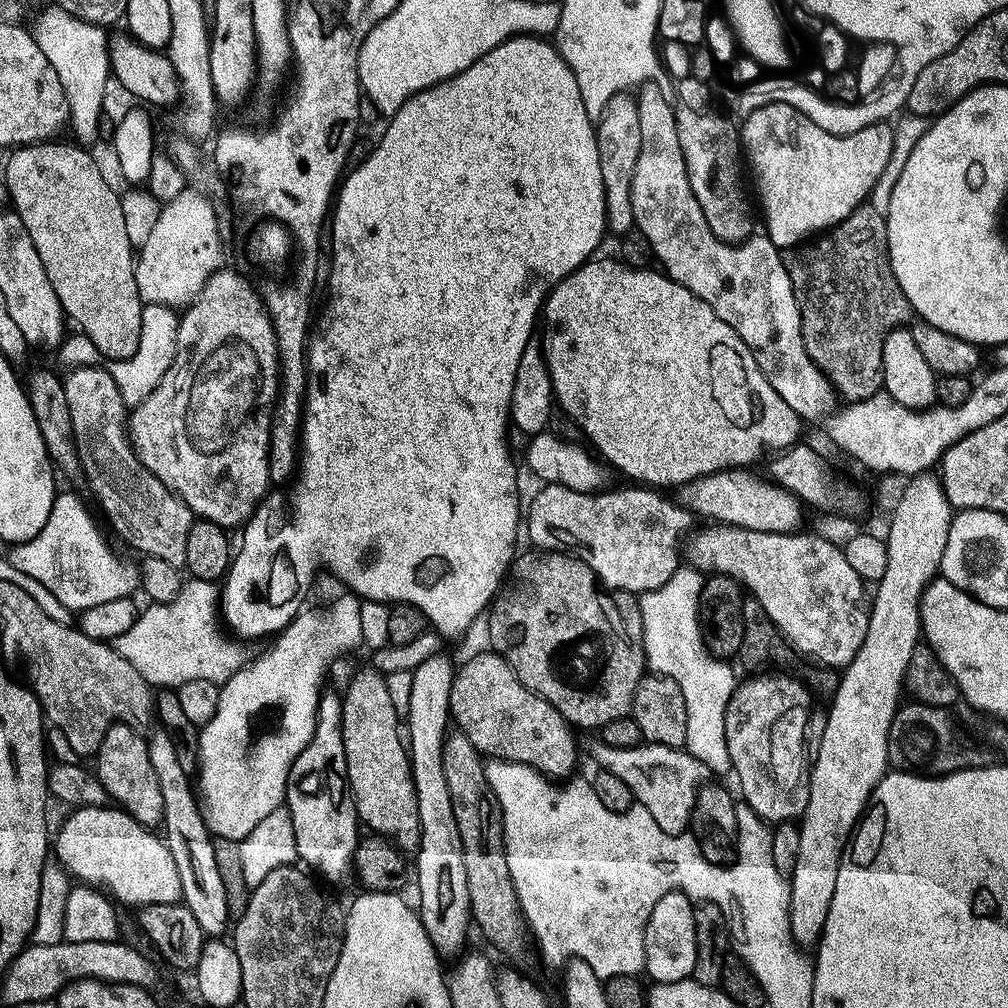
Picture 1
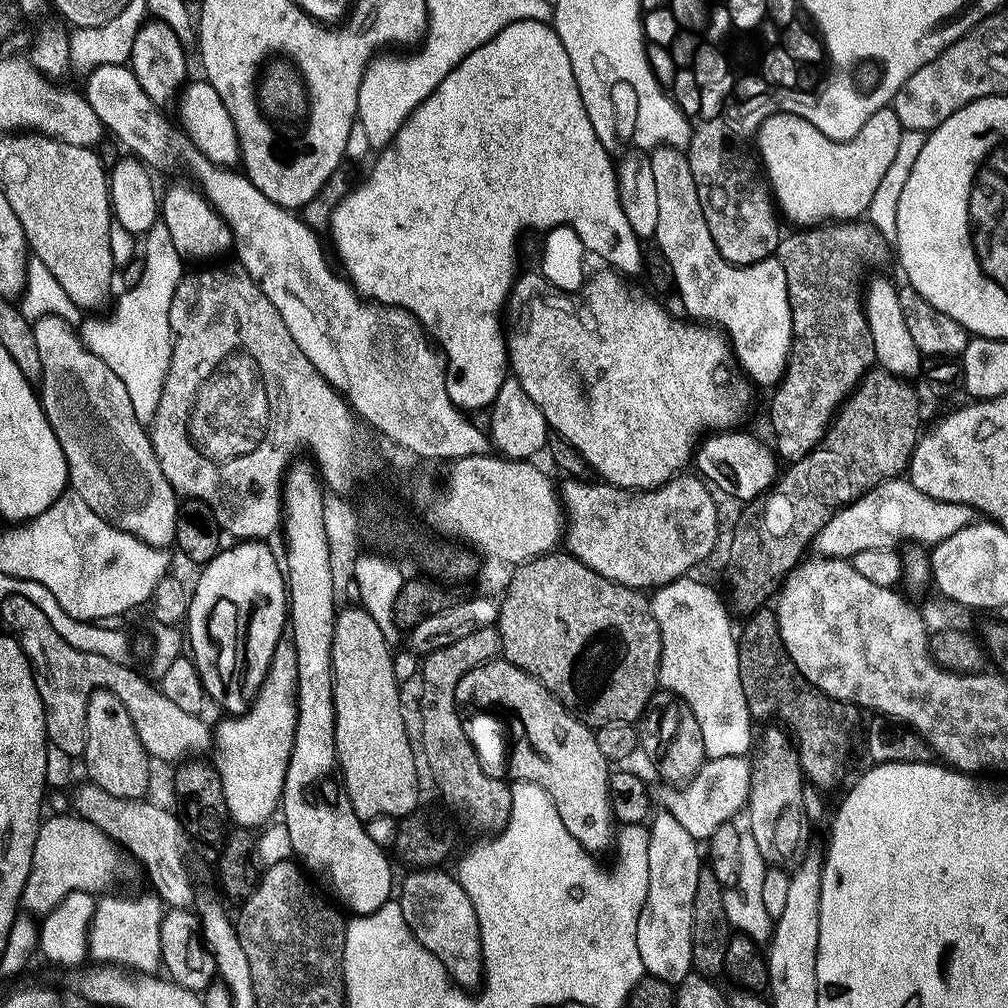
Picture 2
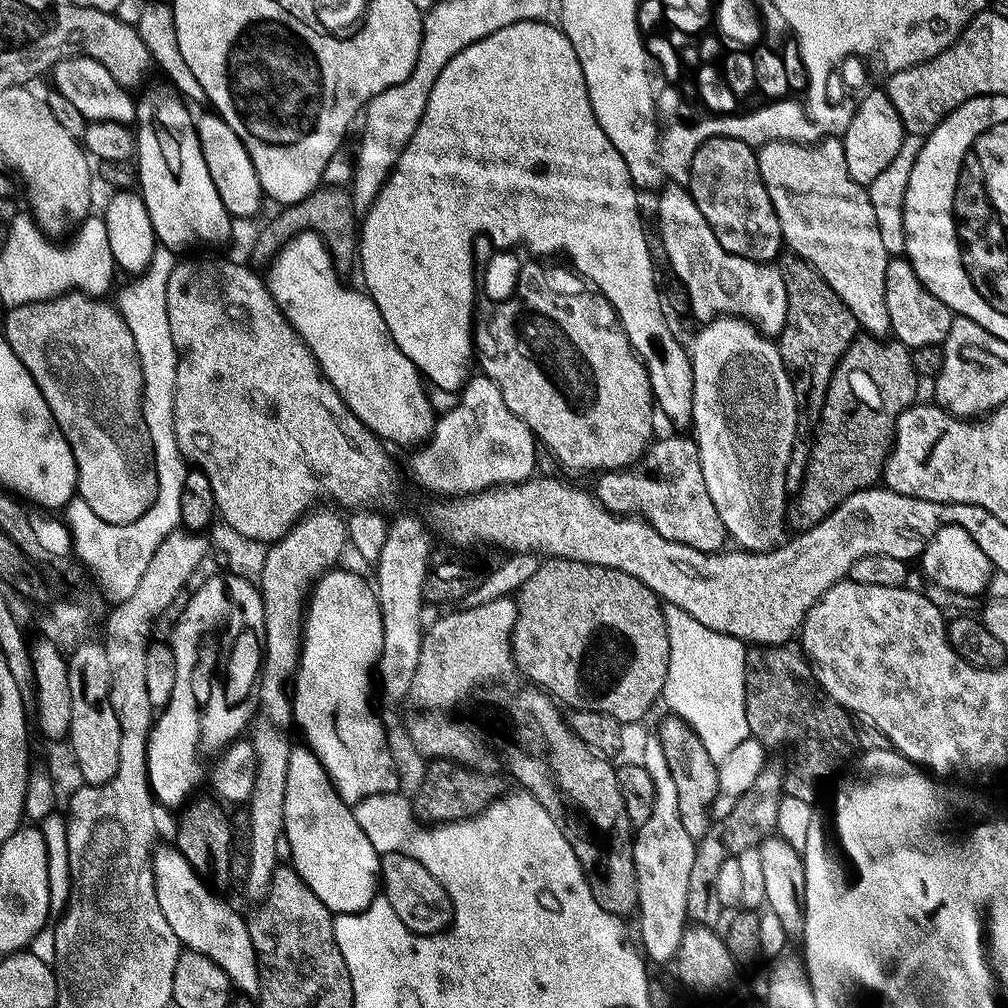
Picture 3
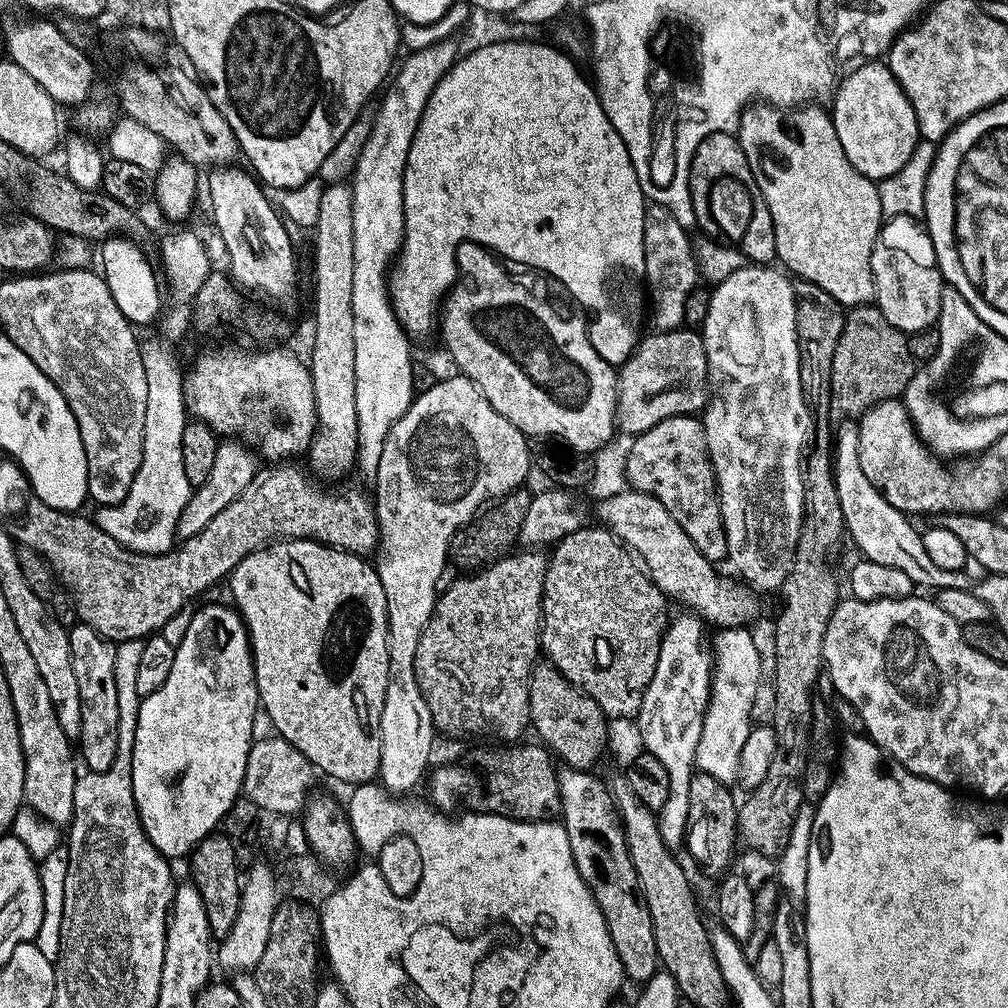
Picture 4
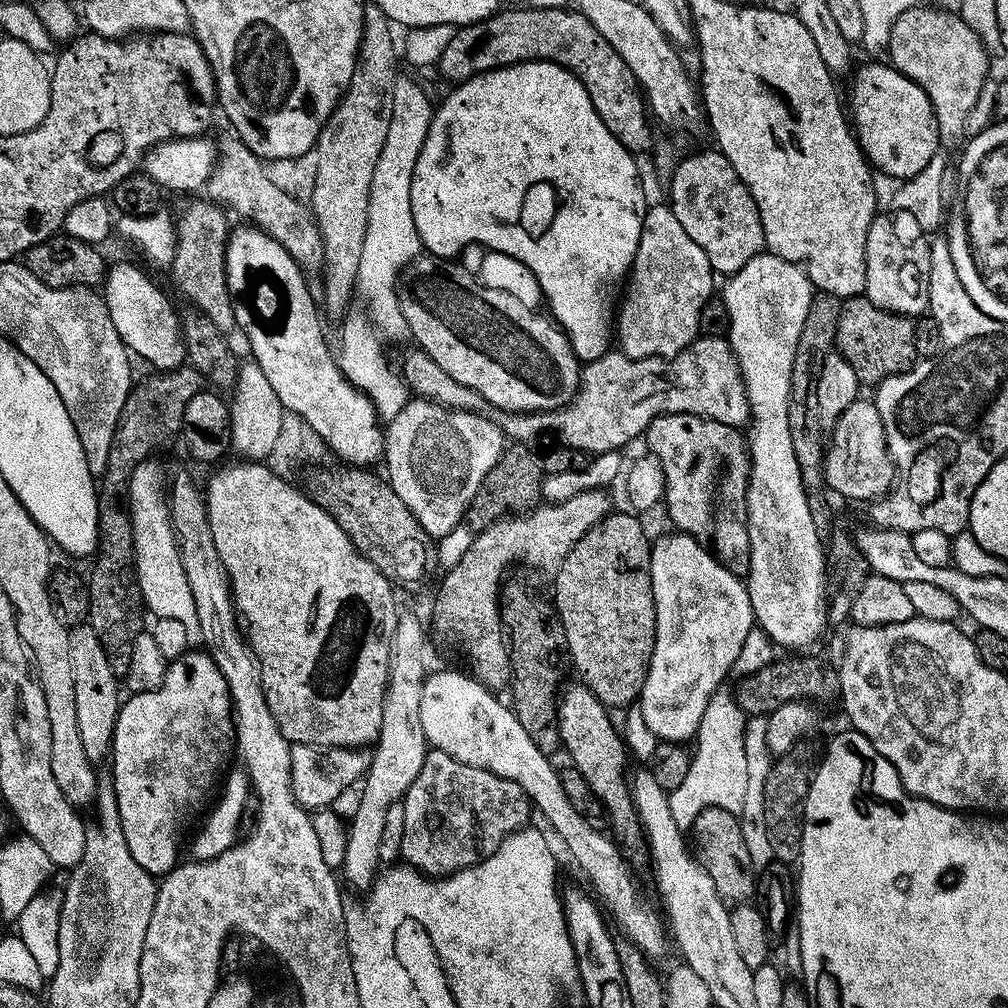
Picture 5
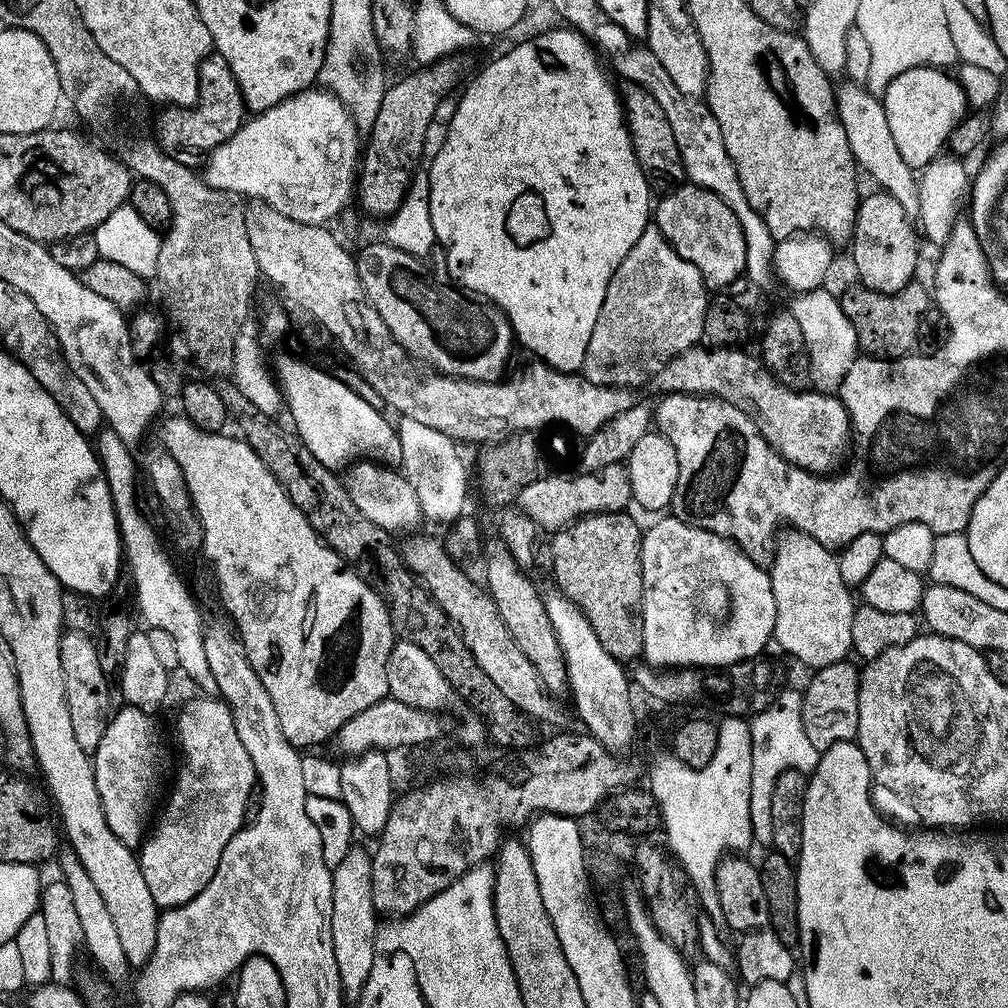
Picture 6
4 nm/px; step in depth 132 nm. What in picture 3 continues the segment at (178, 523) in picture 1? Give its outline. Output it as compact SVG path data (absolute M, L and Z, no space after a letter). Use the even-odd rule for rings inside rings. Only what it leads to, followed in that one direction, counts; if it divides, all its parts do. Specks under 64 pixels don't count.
M65 294L54 300L36 301L26 305L9 307L6 312L8 317L4 320L2 335L8 339L8 345L12 347L14 354L22 362L22 366L26 366L26 370L34 378L42 398L46 398L46 406L50 406L50 414L56 420L57 426L62 430L62 434L74 454L76 490L79 499L84 500L86 506L90 506L95 519L111 524L129 524L142 518L142 514L146 514L146 510L150 510L158 490L158 478L156 477L156 463L152 457L152 443L144 425L144 411L140 405L144 398L144 379L140 369L140 359L134 346L134 334L130 334L130 326L126 326L120 309L116 307L115 303L108 301L107 304L106 301L108 300L89 295Z

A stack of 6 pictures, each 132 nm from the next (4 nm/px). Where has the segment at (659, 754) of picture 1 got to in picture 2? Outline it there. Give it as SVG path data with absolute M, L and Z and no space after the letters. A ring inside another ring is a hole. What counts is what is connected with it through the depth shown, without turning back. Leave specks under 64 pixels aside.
M748 756L709 759L691 780L679 786L664 786L660 796L658 792L659 807L663 811L669 812L674 818L678 818L678 822L682 822L686 834L690 834L698 842L707 842L723 823L736 818L734 816L738 815L739 812L741 815L742 809L748 803L752 769L753 765L750 763Z

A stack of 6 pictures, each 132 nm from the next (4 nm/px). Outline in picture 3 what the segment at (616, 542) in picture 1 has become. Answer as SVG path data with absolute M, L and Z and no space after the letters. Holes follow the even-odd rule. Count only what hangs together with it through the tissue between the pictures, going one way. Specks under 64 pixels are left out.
M672 434L653 439L643 456L635 464L619 470L604 470L599 473L594 487L594 495L598 503L606 510L621 516L640 517L662 538L697 548L703 552L719 552L725 547L726 533L722 518L718 518L718 510L714 510L714 502L710 502L710 494L706 490L706 478L702 478L702 462L698 454L695 439L688 434Z

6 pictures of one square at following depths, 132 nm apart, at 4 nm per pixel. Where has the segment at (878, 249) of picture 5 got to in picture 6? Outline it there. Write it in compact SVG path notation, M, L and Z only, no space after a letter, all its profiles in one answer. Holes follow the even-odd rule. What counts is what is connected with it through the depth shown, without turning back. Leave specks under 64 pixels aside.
M883 190L874 191L869 196L867 193L856 208L856 221L850 241L852 264L856 267L855 279L864 287L894 296L898 290L913 283L915 276L912 275L920 260L920 252L916 249L918 232L896 198Z

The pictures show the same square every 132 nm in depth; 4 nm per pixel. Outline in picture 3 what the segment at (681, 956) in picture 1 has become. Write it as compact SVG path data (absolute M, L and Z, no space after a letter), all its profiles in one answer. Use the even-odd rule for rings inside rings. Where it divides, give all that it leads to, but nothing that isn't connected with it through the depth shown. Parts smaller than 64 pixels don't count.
M659 739L645 742L642 763L646 774L650 774L654 782L654 808L644 825L635 829L632 853L639 900L638 944L643 955L655 965L664 964L667 960L668 963L675 961L682 934L689 923L686 889L694 866L696 841L682 827L682 814L678 814L678 789L674 786L674 778L670 778L670 766L666 766L666 754L662 754Z

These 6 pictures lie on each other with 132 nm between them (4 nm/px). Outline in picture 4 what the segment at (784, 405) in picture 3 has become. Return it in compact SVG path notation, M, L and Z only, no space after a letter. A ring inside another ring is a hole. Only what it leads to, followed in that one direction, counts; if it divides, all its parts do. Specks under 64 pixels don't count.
M752 262L739 268L711 289L710 314L706 314L702 335L708 363L707 383L716 384L713 392L711 389L710 399L705 403L702 413L704 441L716 475L720 513L728 543L727 559L732 560L736 567L735 575L749 589L757 593L772 592L775 588L777 591L783 589L784 580L792 572L798 538L802 534L802 453L812 431L812 414L808 411L808 403L804 401L800 381L800 347L793 281L776 266Z

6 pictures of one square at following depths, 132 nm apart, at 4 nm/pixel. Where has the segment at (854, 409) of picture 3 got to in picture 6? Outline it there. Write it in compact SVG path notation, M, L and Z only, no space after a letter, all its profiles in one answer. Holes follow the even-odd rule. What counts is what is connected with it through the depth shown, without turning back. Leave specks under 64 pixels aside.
M859 282L853 283L853 285L853 288L846 289L842 294L839 293L838 299L846 318L850 318L850 322L858 334L861 349L869 357L878 360L903 360L904 357L913 355L917 351L918 341L921 339L921 329L925 323L924 315L928 312L928 304L930 308L929 289L927 292L919 282L913 282L902 290L898 290L896 295L891 296L882 294L878 290L870 290Z

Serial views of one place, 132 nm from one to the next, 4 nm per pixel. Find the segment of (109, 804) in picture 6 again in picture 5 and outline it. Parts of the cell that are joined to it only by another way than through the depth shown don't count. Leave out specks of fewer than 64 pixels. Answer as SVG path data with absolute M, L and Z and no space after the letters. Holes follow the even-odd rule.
M189 650L179 660L171 661L162 686L155 692L137 692L121 703L112 739L110 765L113 770L110 776L122 818L122 834L126 834L126 846L130 846L130 854L134 854L134 862L138 862L142 870L163 878L176 867L181 859L180 843L184 840L184 831L195 818L196 811L207 802L216 784L216 775L224 764L224 755L233 748L232 696L218 666L203 650Z

